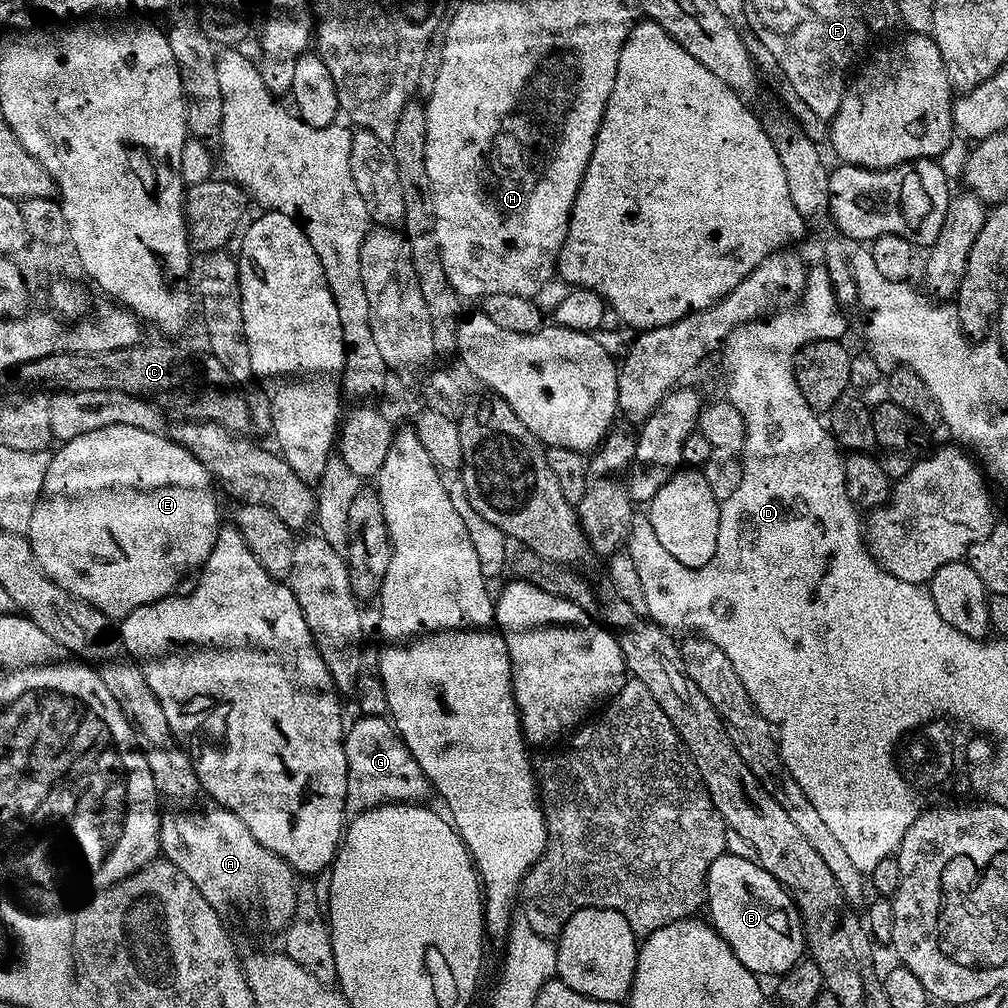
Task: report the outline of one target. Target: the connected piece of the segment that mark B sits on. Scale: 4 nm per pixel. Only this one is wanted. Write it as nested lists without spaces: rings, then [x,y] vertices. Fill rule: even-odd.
[[[719,856],[706,877],[706,909],[716,932],[757,977],[779,978],[805,959],[804,922],[791,892],[755,860]]]

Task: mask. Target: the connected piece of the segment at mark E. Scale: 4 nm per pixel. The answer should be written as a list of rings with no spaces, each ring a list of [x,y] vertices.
[[[102,426],[102,430],[90,430],[90,434],[78,434],[78,438],[65,440],[59,447],[56,453],[51,453],[40,500],[34,506],[34,514],[30,514],[30,526],[26,535],[38,566],[54,583],[62,586],[62,590],[94,606],[99,612],[106,614],[109,620],[119,622],[138,610],[138,606],[153,604],[163,600],[165,596],[173,595],[180,578],[204,567],[206,558],[210,558],[210,550],[214,550],[214,542],[220,533],[222,522],[216,519],[217,489],[212,475],[206,470],[206,466],[202,466],[202,462],[198,462],[198,458],[194,458],[194,454],[190,454],[190,450],[167,435],[138,430],[138,426]]]

